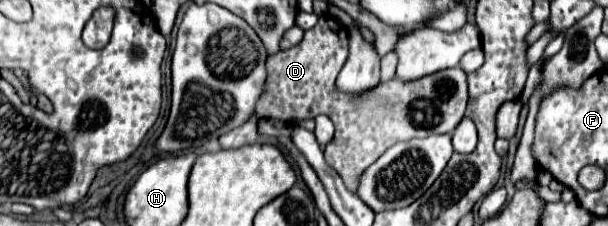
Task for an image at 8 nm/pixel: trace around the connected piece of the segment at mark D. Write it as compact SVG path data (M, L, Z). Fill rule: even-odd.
M319 16L319 22L305 32L297 46L279 50L267 58L269 76L265 94L257 102L257 116L283 122L307 120L319 114L333 118L335 138L326 145L324 157L327 164L341 174L345 186L355 192L365 168L395 142L453 132L467 108L467 74L461 68L449 68L411 82L391 78L389 82L379 82L373 92L361 92L361 96L337 94L335 78L343 68L347 54L347 30L341 26L335 28L333 16Z

